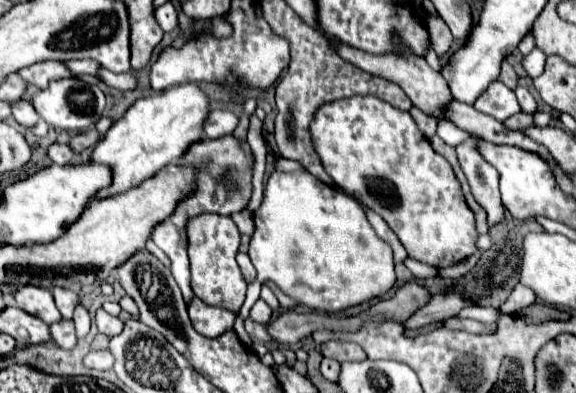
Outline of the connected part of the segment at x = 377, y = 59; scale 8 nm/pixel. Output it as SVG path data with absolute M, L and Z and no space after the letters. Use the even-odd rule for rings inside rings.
M341 45L339 55L345 61L353 63L359 69L365 69L371 75L377 75L377 77L383 77L391 83L397 83L405 91L405 95L413 101L413 105L419 107L423 113L437 117L437 119L445 119L445 111L447 111L447 105L453 101L453 95L451 95L449 85L443 79L443 75L433 71L427 65L427 61L421 61L415 57L393 57L389 53L387 55L369 55L369 53L361 53L359 49L349 49L349 45Z

